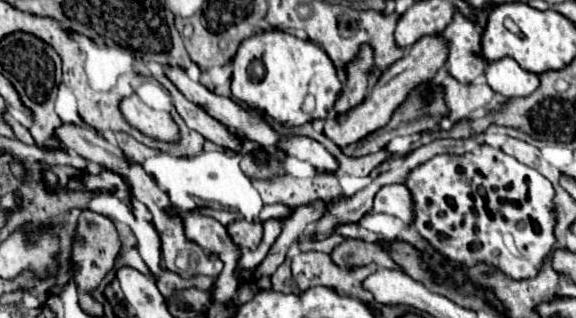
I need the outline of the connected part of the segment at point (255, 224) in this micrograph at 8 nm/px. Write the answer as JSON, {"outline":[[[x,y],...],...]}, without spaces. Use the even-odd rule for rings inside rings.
{"outline":[[[232,221],[226,227],[226,231],[238,247],[246,247],[252,251],[262,241],[262,223],[260,221]]]}

